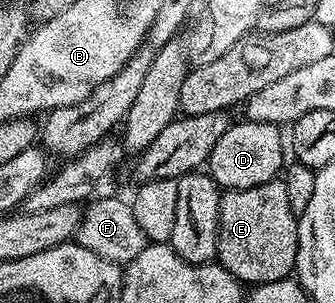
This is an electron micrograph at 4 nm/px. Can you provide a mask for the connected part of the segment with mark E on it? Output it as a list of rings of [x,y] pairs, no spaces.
[[[278,178],[271,182],[263,182],[259,186],[251,186],[251,190],[222,191],[221,201],[219,202],[219,234],[217,235],[216,263],[223,265],[236,280],[240,280],[242,285],[245,286],[256,286],[286,279],[297,266],[297,222],[298,217],[291,210],[291,202],[287,202],[287,186],[284,179]]]

